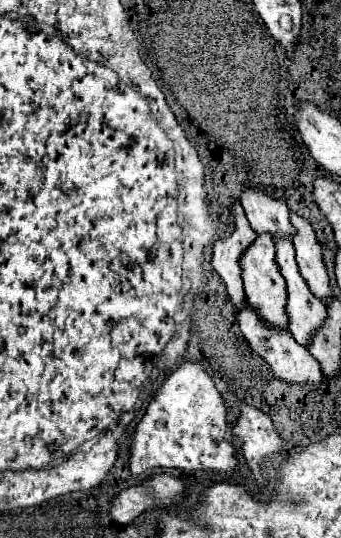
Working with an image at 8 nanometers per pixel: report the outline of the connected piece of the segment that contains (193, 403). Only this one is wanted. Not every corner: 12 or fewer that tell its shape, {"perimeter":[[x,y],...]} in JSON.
{"perimeter":[[195,360],[173,370],[129,442],[129,470],[237,466],[227,410]]}

